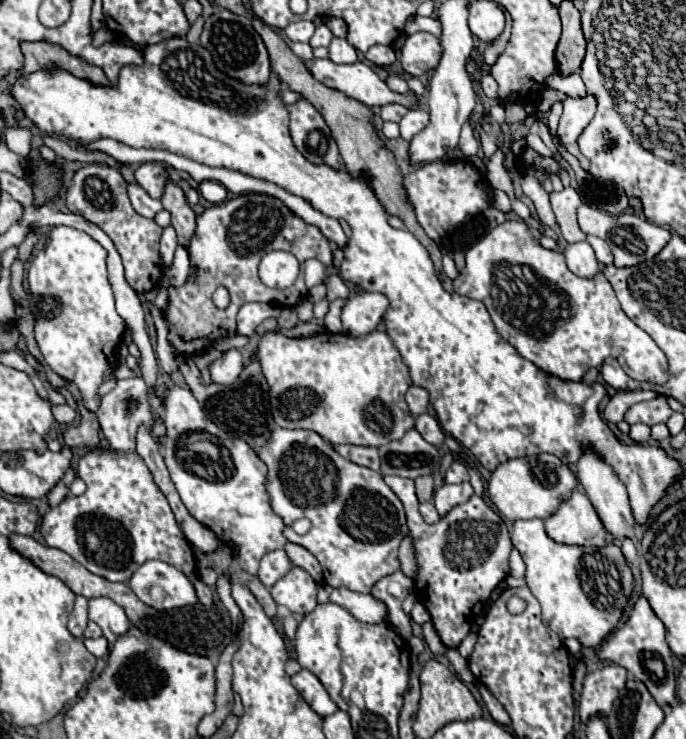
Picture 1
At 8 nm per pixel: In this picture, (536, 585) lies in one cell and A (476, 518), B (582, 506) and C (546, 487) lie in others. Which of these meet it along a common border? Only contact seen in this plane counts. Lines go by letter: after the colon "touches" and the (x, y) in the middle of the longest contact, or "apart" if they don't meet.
A: touches (509, 536)
B: touches (564, 543)
C: touches (527, 519)

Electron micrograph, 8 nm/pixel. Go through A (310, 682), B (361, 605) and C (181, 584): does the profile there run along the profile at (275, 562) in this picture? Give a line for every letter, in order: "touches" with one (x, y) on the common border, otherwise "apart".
A: apart
B: apart
C: apart

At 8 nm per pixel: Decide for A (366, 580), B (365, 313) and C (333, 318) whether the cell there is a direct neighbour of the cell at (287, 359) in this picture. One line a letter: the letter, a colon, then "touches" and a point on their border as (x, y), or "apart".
A: touches (309, 430)
B: touches (359, 334)
C: touches (332, 332)

